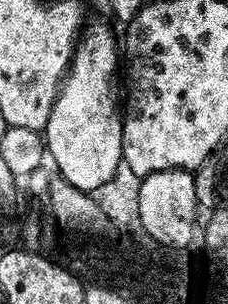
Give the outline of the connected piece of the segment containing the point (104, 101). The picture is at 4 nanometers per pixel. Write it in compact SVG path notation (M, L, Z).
M95 21L80 32L76 42L75 51L71 54L71 63L63 80L59 82L59 93L55 97L53 107L47 116L45 130L45 149L55 160L58 176L64 178L75 188L92 191L108 183L118 164L123 161L123 114L120 102L115 102L115 68L121 65L121 45L117 40L117 33L107 25Z

